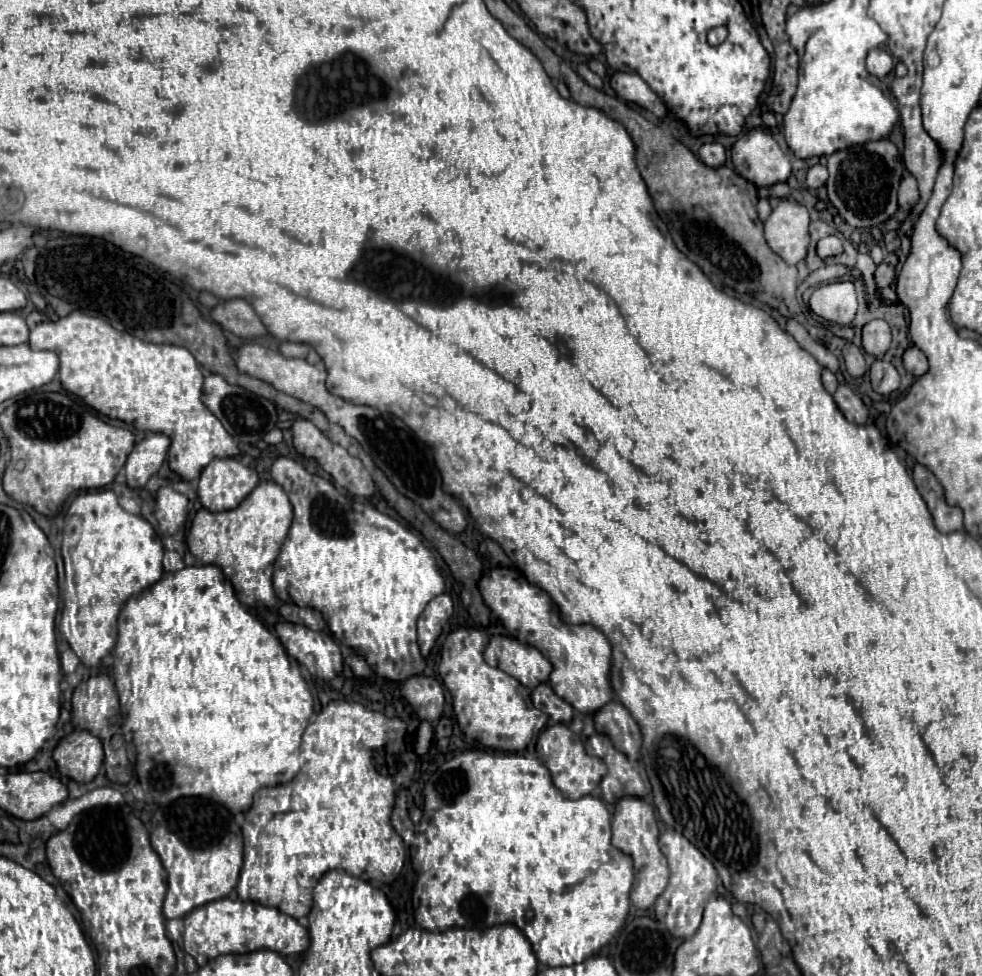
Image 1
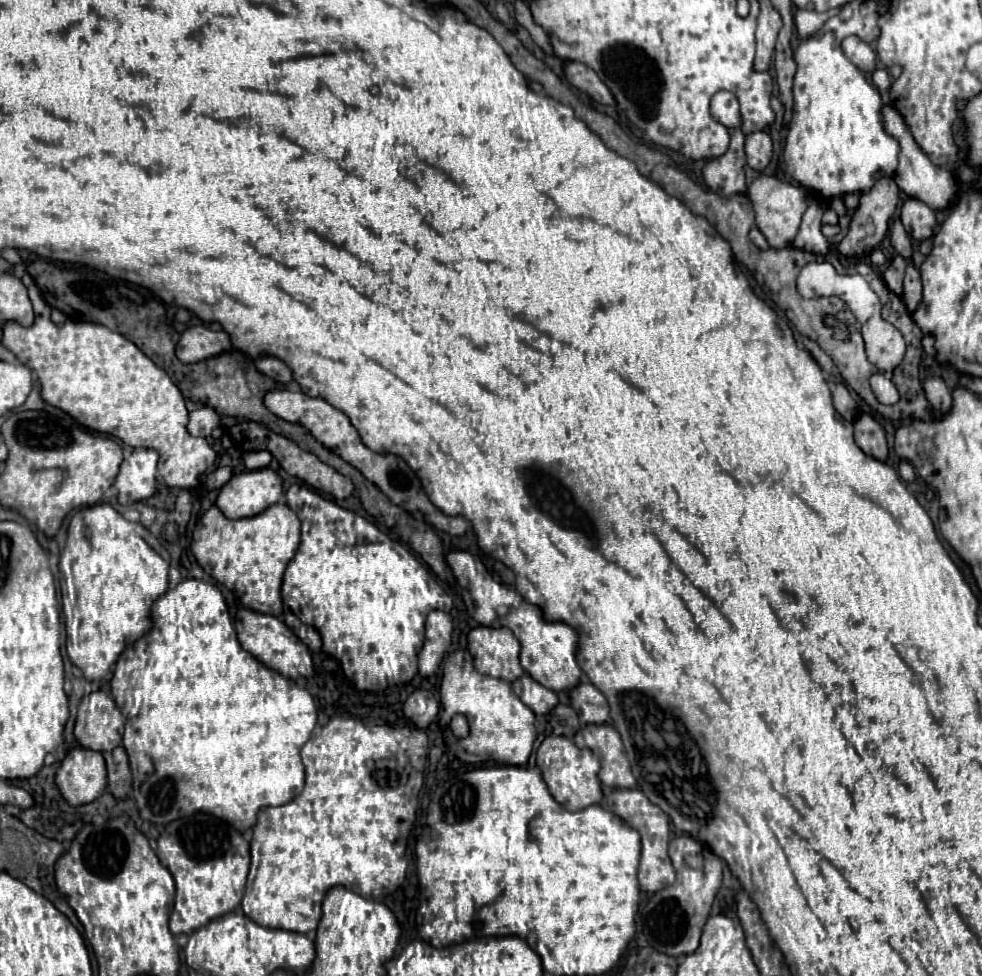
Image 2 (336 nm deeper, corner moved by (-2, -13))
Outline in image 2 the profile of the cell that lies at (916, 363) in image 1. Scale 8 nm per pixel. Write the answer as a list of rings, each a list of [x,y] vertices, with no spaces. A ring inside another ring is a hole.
[[[930,377],[924,383],[926,399],[932,403],[932,407],[940,413],[946,415],[952,409],[952,391],[946,387],[946,383],[938,377]]]

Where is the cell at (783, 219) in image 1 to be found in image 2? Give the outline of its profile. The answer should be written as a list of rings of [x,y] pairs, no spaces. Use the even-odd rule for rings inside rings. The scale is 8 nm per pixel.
[[[760,175],[748,187],[748,197],[756,211],[756,225],[766,235],[770,247],[782,249],[782,247],[792,245],[792,241],[798,233],[802,215],[808,207],[808,191],[802,187],[796,187],[792,183],[784,183],[774,175]]]

